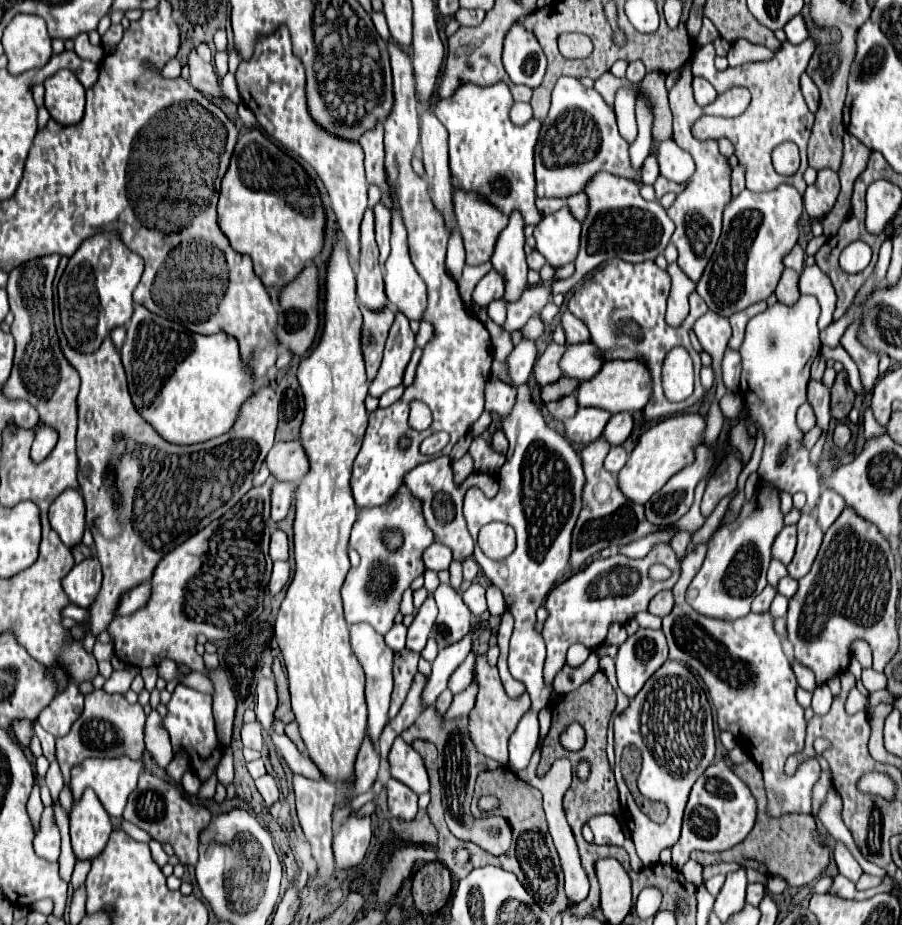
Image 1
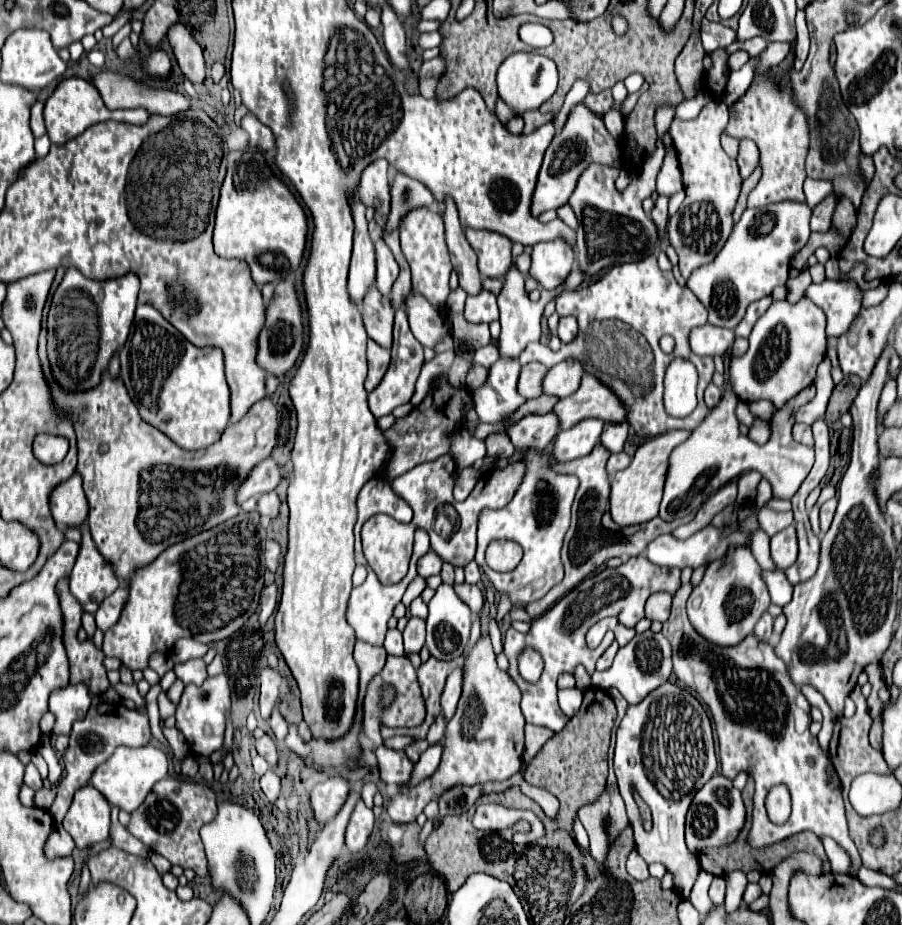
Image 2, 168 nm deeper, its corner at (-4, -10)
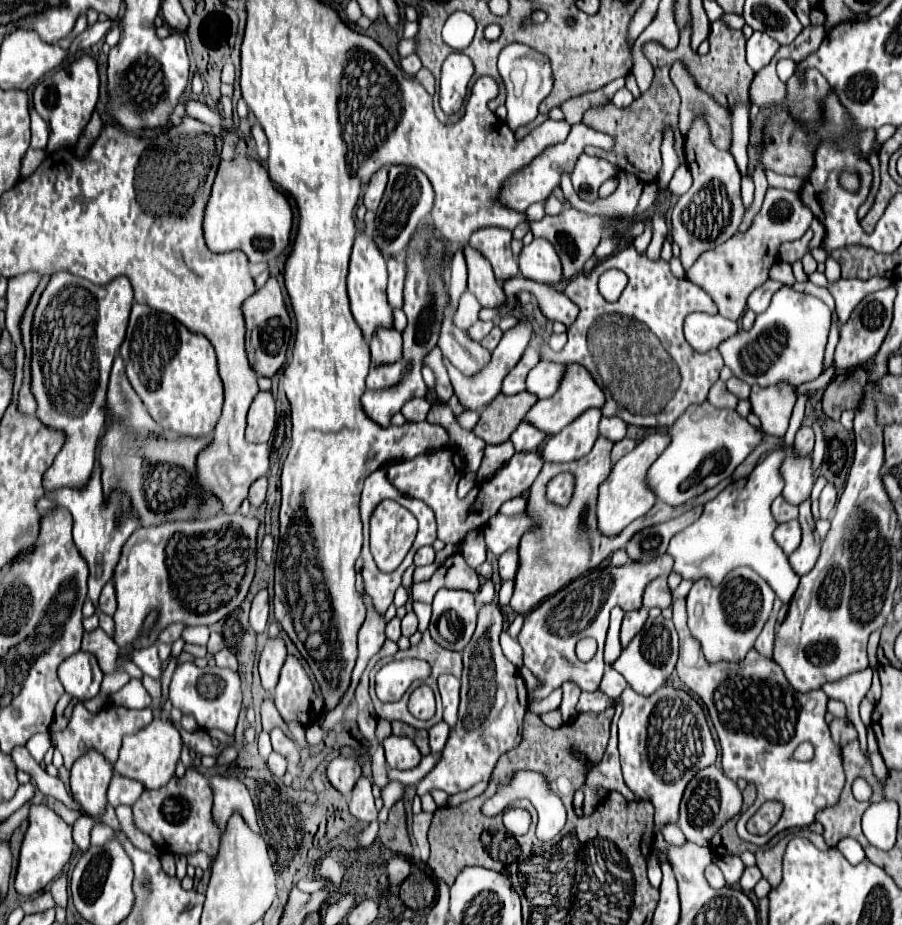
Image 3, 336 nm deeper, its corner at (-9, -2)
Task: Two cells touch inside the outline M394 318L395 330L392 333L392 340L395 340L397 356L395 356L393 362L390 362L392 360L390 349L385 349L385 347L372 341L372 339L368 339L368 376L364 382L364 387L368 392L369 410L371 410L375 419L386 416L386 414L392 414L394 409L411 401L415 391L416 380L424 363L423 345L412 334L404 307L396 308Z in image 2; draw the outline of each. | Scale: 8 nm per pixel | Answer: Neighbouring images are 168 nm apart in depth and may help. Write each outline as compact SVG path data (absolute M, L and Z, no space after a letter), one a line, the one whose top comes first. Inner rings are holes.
M404 307L396 308L394 318L395 330L392 333L392 340L395 340L397 356L395 356L393 362L390 362L381 383L371 393L368 393L369 410L371 410L375 419L386 416L386 414L392 414L394 409L411 401L411 397L415 391L416 380L419 377L419 373L421 373L424 363L423 345L412 334Z
M368 339L367 345L367 361L368 376L364 382L365 390L371 393L381 383L385 372L391 361L391 350L376 344L372 339Z

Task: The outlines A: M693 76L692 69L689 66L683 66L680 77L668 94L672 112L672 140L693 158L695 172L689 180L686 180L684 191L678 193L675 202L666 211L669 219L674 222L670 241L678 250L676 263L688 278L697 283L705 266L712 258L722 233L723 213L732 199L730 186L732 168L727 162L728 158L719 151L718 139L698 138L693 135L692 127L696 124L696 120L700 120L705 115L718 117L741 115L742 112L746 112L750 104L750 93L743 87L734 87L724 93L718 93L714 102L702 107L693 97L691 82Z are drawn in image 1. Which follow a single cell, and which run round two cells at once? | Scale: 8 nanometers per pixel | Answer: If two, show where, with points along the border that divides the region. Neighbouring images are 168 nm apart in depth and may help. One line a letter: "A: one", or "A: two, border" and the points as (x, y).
A: one

